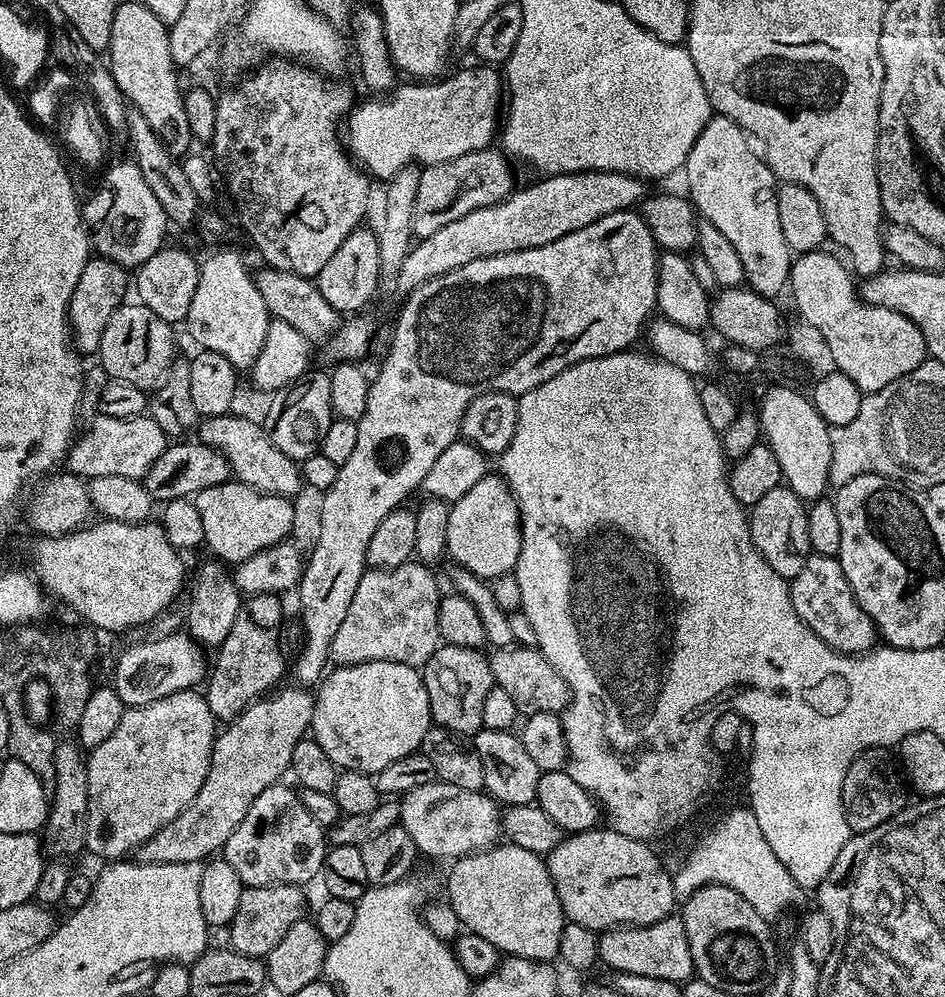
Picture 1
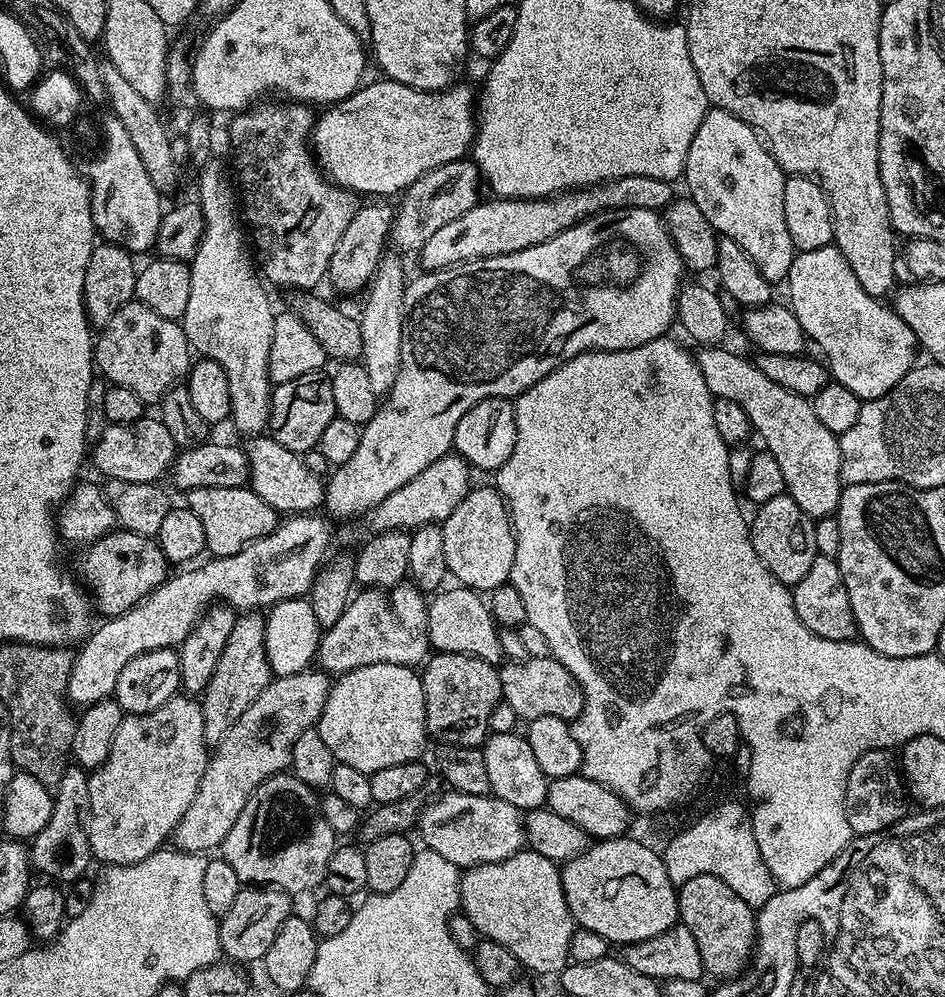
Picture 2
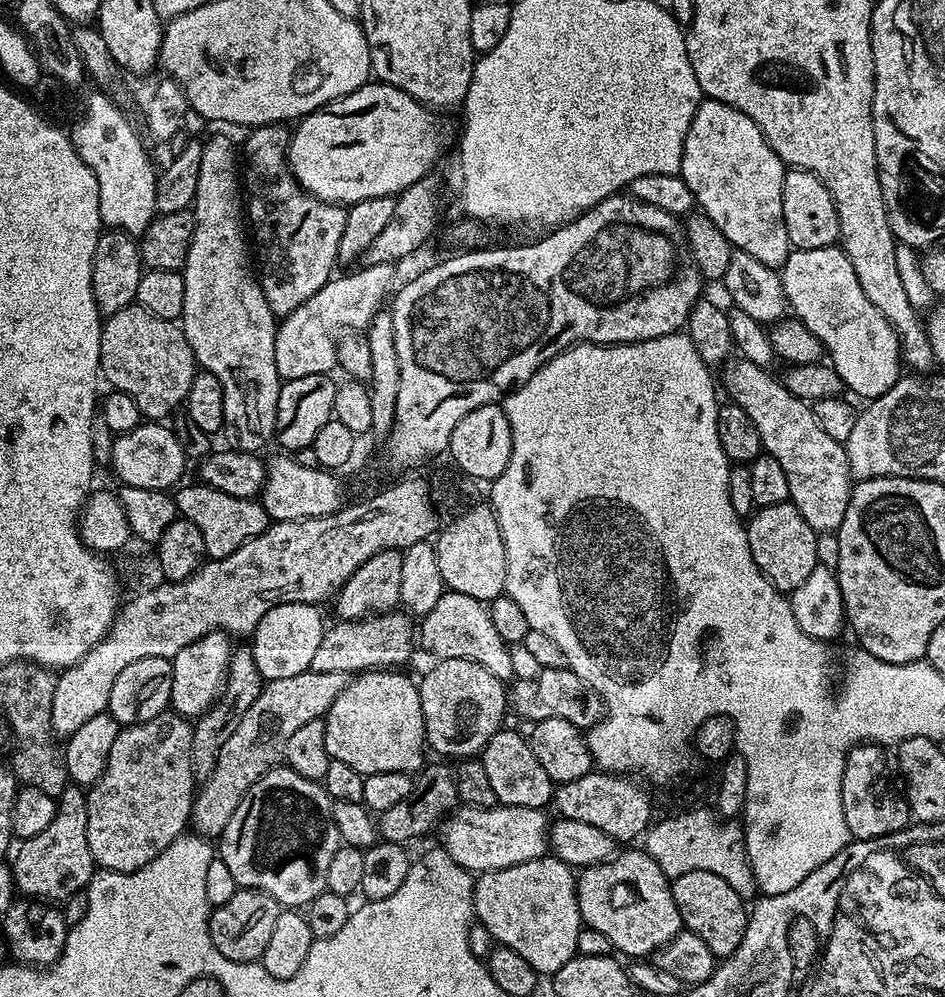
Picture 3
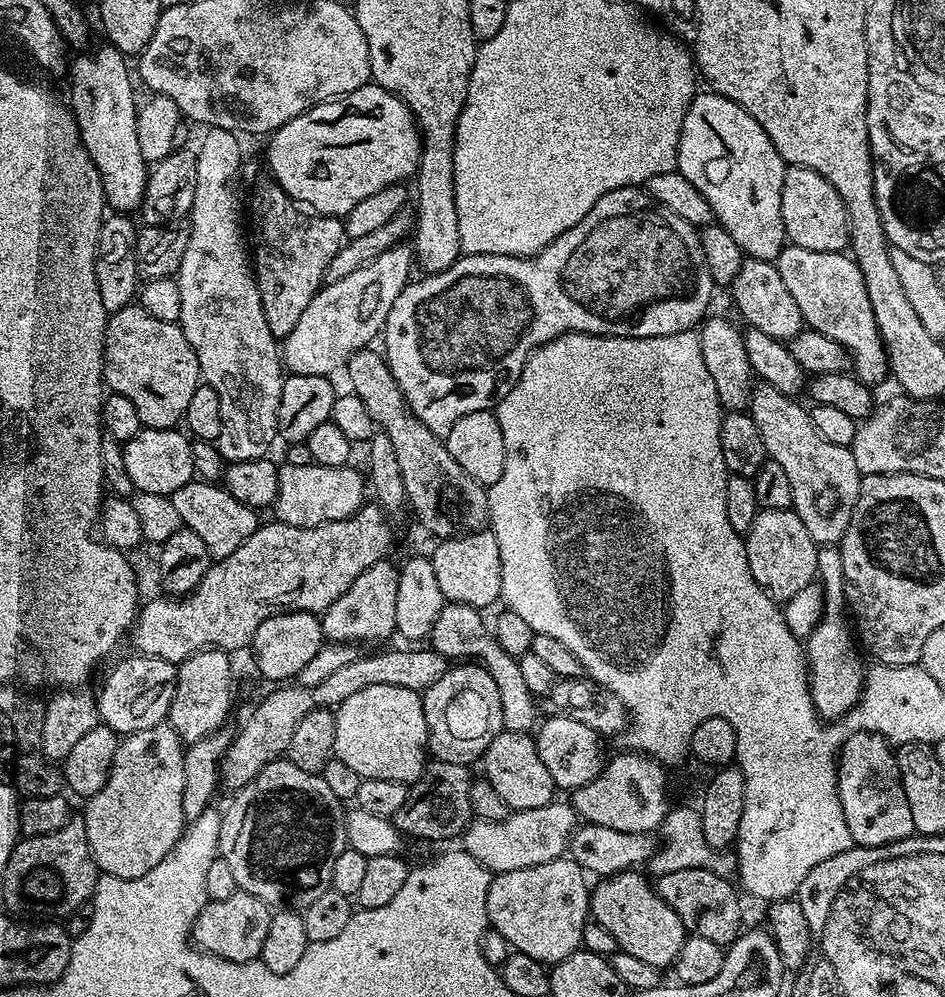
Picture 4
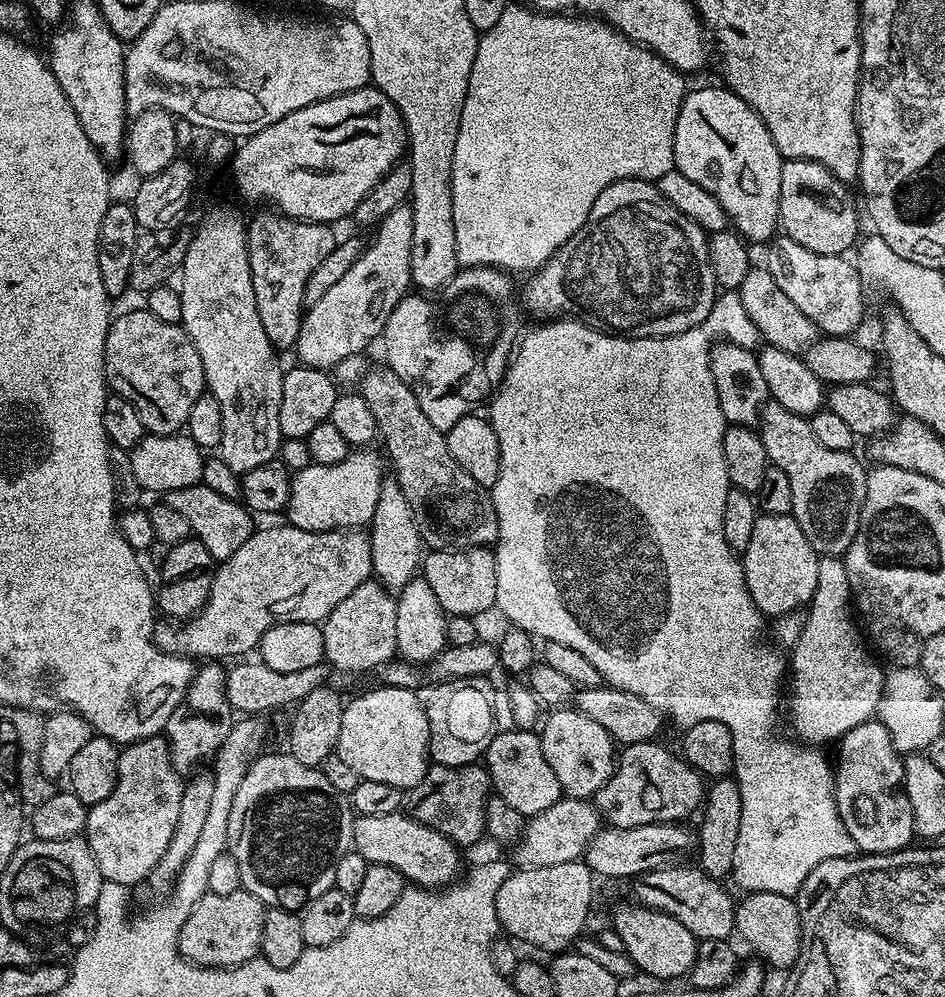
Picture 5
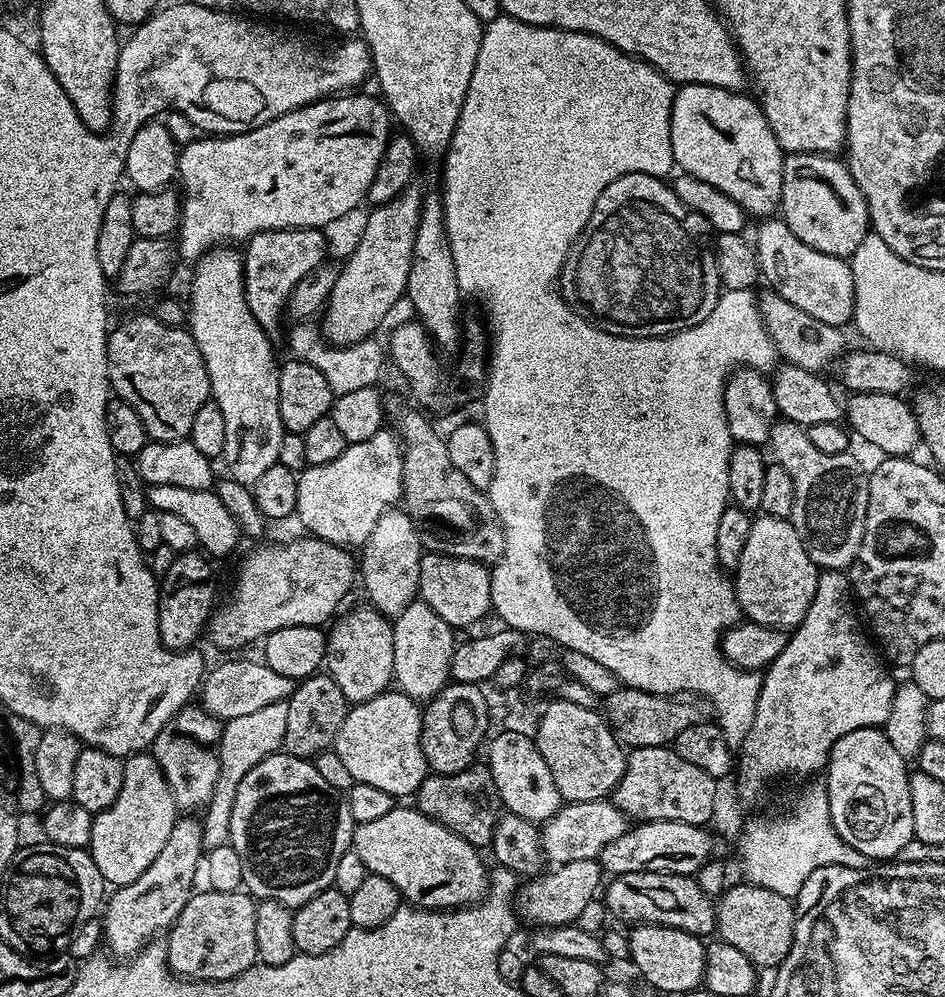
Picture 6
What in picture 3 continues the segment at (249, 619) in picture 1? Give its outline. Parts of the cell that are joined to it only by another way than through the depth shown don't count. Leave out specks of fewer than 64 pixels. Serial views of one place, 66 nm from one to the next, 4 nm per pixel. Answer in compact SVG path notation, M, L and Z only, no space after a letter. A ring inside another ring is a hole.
M237 647L232 654L232 660L228 664L228 679L224 682L224 691L220 693L220 699L212 703L212 709L204 712L194 724L192 741L190 742L190 762L192 763L192 775L197 781L202 782L210 778L214 770L214 762L218 762L218 753L222 750L230 734L242 722L242 714L254 706L258 694L262 691L262 681L258 674L258 666L254 666L254 658L247 647Z

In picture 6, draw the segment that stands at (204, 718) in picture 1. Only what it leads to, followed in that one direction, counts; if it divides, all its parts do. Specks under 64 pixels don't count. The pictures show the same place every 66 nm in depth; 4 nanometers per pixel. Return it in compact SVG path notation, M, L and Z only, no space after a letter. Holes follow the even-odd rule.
M151 751L127 757L118 798L106 810L92 817L92 837L88 848L105 885L119 886L134 882L134 878L142 878L146 866L150 866L150 862L158 858L162 846L166 846L166 838L170 838L170 830L174 830L177 819L174 794Z

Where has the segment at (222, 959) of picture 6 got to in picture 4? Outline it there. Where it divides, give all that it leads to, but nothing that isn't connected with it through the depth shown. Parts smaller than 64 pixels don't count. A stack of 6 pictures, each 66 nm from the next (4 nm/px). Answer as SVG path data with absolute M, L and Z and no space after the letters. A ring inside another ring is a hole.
M237 891L230 898L209 900L192 927L192 943L197 948L209 952L211 956L220 956L230 962L246 962L255 960L262 950L262 942L266 942L266 930L270 930L270 918L273 909L262 898L254 898L254 894Z

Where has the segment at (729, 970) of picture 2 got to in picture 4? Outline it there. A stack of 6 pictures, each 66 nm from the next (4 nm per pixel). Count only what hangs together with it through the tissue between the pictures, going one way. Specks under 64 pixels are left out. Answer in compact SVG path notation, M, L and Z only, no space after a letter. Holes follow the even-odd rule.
M705 868L694 870L674 870L674 874L659 874L655 877L654 887L656 893L678 914L678 918L684 923L685 929L691 935L710 938L710 942L721 946L733 944L742 931L740 925L740 900L736 897L737 889L732 889L731 879L714 874Z

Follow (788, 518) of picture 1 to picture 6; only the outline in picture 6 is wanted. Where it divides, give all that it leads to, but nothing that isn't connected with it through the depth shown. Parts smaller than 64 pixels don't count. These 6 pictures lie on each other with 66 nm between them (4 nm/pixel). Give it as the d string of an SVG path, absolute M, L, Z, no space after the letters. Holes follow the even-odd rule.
M763 514L753 519L750 539L746 541L746 546L742 549L742 559L734 570L736 601L740 603L741 613L751 623L781 630L791 630L799 626L802 618L806 618L806 610L810 610L810 602L814 602L814 590L818 590L819 577L816 563L810 558L802 538L798 538L798 530L794 530L791 519L783 520Z

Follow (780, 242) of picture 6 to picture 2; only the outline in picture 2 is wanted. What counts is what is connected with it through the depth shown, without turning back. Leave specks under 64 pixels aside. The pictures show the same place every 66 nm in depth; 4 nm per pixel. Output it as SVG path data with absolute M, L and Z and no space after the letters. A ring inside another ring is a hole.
M834 246L797 252L788 271L786 287L792 313L798 318L805 337L824 351L822 356L831 379L846 386L846 390L854 390L861 402L878 398L898 386L898 382L902 382L902 378L917 363L918 345L914 330L910 330L910 326L906 326L906 322L902 322L899 314L889 305L887 308L883 299L862 290L862 282L854 278L850 262L846 262L844 255Z

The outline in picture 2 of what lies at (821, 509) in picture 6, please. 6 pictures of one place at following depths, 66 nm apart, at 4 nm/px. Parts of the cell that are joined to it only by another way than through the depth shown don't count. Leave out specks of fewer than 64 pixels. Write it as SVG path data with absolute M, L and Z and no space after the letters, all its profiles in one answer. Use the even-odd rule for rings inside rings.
M704 346L695 353L696 365L704 371L706 386L713 397L734 402L748 415L752 431L763 447L782 466L787 495L802 506L810 517L831 516L840 504L840 441L837 433L826 430L814 415L809 397L790 394L790 390L770 382L747 356L739 356L725 346Z

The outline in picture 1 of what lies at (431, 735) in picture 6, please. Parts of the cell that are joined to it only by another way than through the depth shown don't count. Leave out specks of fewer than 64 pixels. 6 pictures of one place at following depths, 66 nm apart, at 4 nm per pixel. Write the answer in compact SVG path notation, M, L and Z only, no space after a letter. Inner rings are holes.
M441 643L423 664L422 675L430 698L433 725L450 730L461 738L475 737L485 727L484 707L488 704L488 695L494 692L494 685L488 656L480 648Z

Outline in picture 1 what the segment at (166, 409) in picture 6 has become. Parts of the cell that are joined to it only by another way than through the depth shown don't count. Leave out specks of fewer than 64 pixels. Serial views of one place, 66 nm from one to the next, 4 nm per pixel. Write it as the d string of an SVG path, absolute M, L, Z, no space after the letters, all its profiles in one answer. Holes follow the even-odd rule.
M125 302L118 310L114 310L114 314L110 314L110 322L106 322L106 331L102 333L98 363L111 379L152 390L164 379L172 361L177 359L176 340L172 337L174 328L158 318L146 305L141 302L133 303Z

